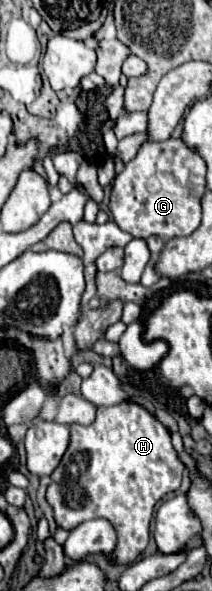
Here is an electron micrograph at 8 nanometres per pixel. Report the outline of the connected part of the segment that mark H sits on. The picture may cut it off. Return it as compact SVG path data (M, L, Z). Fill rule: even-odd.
M119 403L113 407L97 407L97 419L91 425L71 425L71 441L59 463L51 473L51 485L47 487L47 501L53 507L53 517L57 527L75 529L79 523L103 517L107 519L115 533L117 545L115 551L107 555L109 561L119 565L133 563L147 547L149 541L149 523L153 507L167 493L173 493L181 485L185 465L177 457L177 451L171 445L171 435L167 427L155 419L147 409L137 403Z

